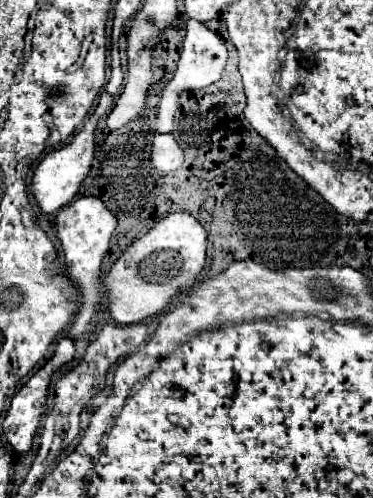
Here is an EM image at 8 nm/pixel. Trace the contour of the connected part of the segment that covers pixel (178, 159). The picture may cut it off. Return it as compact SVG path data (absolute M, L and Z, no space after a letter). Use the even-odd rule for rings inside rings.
M155 134L151 162L159 172L173 172L183 164L183 150L173 134Z

